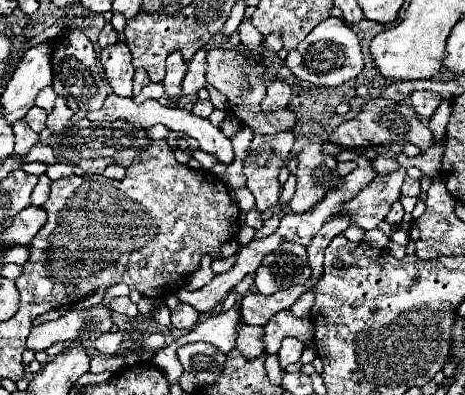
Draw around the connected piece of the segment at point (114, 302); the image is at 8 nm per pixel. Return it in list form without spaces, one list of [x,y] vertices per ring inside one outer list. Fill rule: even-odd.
[[[124,296],[124,298],[112,298],[112,300],[108,302],[108,306],[110,306],[114,312],[124,314],[124,316],[128,316],[128,318],[138,316],[138,308],[136,308],[136,304],[134,304],[128,296]]]

